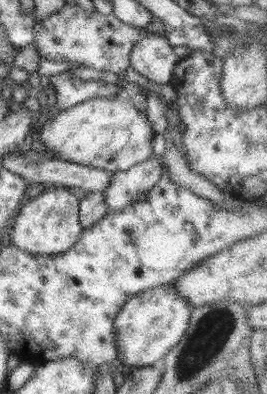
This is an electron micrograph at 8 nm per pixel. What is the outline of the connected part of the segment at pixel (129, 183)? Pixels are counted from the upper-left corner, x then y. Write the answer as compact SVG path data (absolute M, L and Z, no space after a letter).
M154 155L151 159L141 162L133 166L130 170L114 172L111 175L111 182L103 193L105 193L105 201L109 205L109 211L126 209L127 206L138 204L139 194L148 194L150 190L161 180L163 171L166 170L166 161L162 155Z

